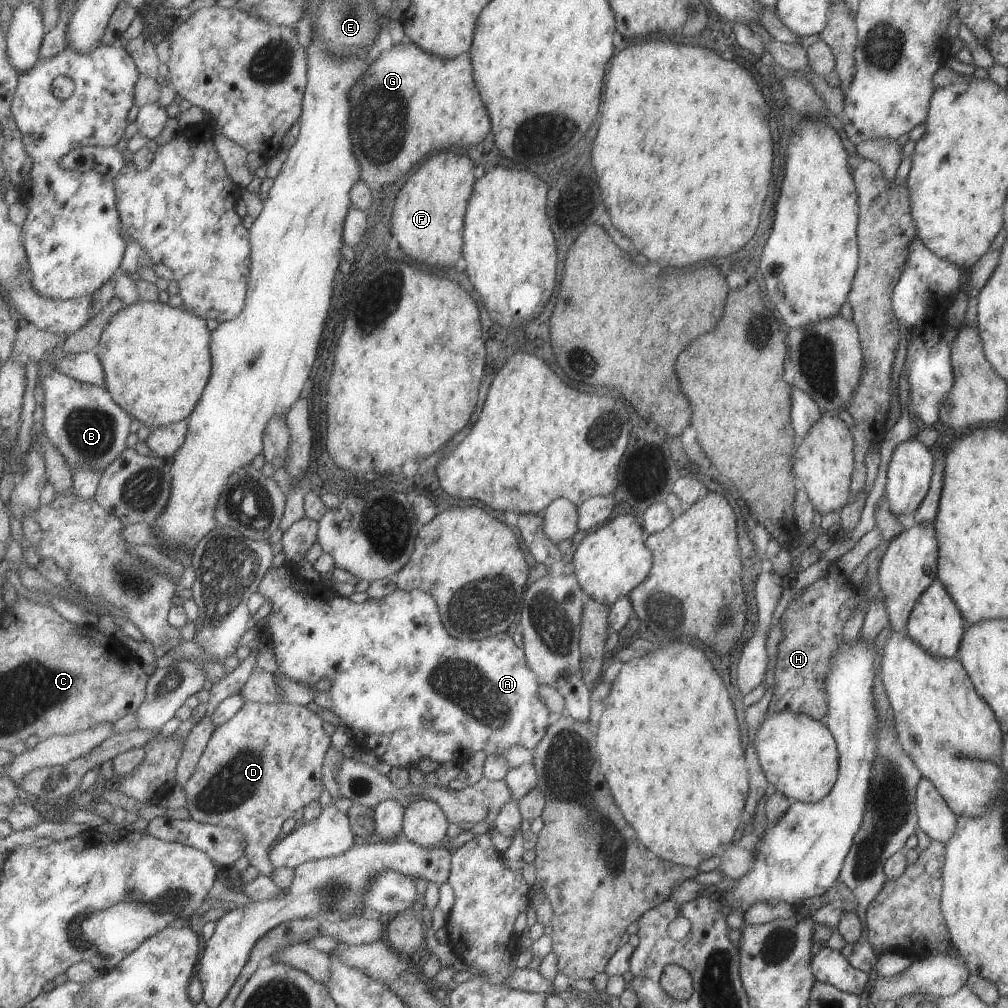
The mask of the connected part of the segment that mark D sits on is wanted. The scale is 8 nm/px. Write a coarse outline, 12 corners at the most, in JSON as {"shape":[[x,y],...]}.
{"shape":[[245,700],[184,788],[259,874],[326,789],[323,720]]}

